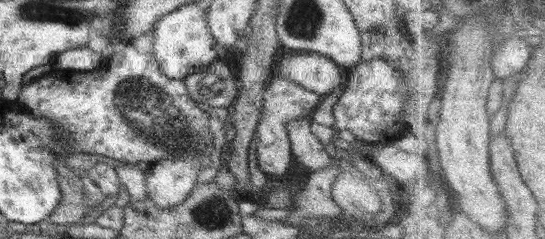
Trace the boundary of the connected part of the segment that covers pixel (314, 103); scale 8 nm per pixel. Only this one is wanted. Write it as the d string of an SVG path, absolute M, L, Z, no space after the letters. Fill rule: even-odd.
M277 76L272 77L268 81L265 87L262 88L261 93L263 105L255 132L256 137L260 140L258 146L256 146L258 169L265 175L282 176L282 174L288 172L292 162L291 143L290 139L288 139L286 123L300 117L312 116L316 108L321 104L324 96L310 92L287 78L278 78Z

